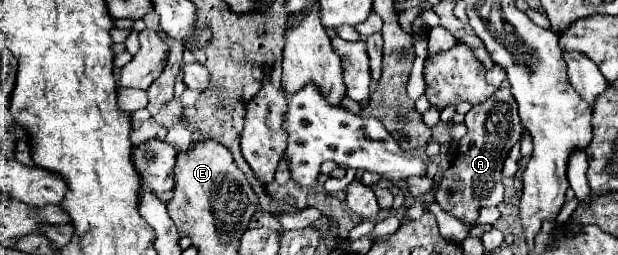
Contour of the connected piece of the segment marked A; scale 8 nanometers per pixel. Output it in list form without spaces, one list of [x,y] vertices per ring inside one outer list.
[[[497,89],[487,101],[475,105],[465,115],[467,135],[461,139],[451,167],[441,175],[435,187],[435,201],[461,223],[473,225],[479,219],[481,207],[497,207],[505,199],[501,169],[509,149],[519,143],[523,127],[517,113],[517,103],[509,89]]]

